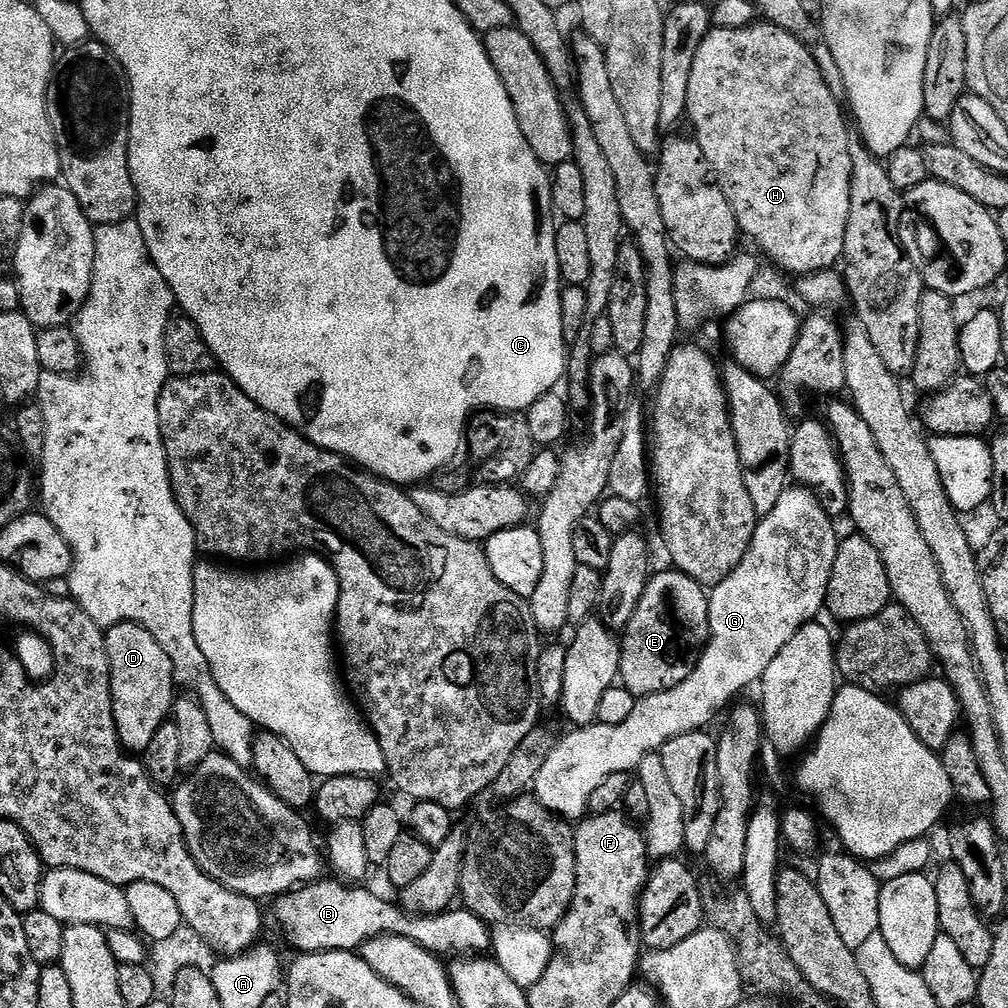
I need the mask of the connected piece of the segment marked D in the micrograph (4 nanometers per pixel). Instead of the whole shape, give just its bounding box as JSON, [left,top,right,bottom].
[104,624,178,754]

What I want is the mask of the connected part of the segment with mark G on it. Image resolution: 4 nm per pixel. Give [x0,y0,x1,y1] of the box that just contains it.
[534,488,838,821]

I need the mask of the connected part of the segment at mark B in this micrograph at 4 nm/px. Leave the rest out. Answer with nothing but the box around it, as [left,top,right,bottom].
[273,878,489,958]

